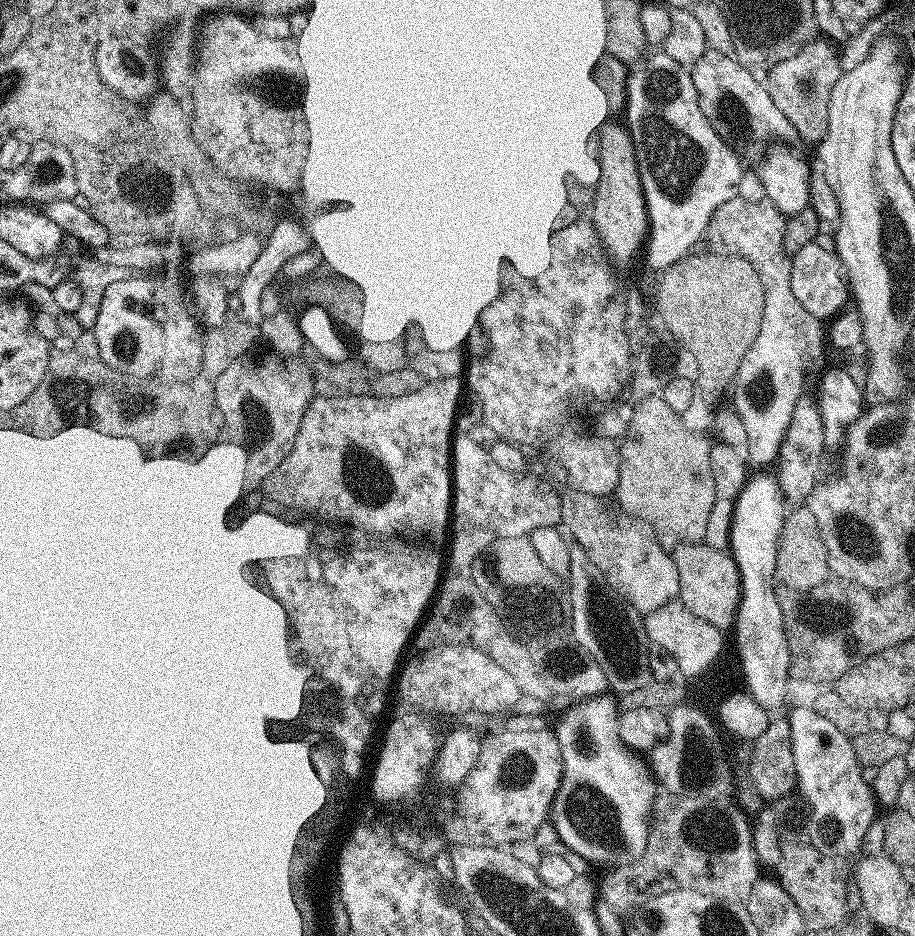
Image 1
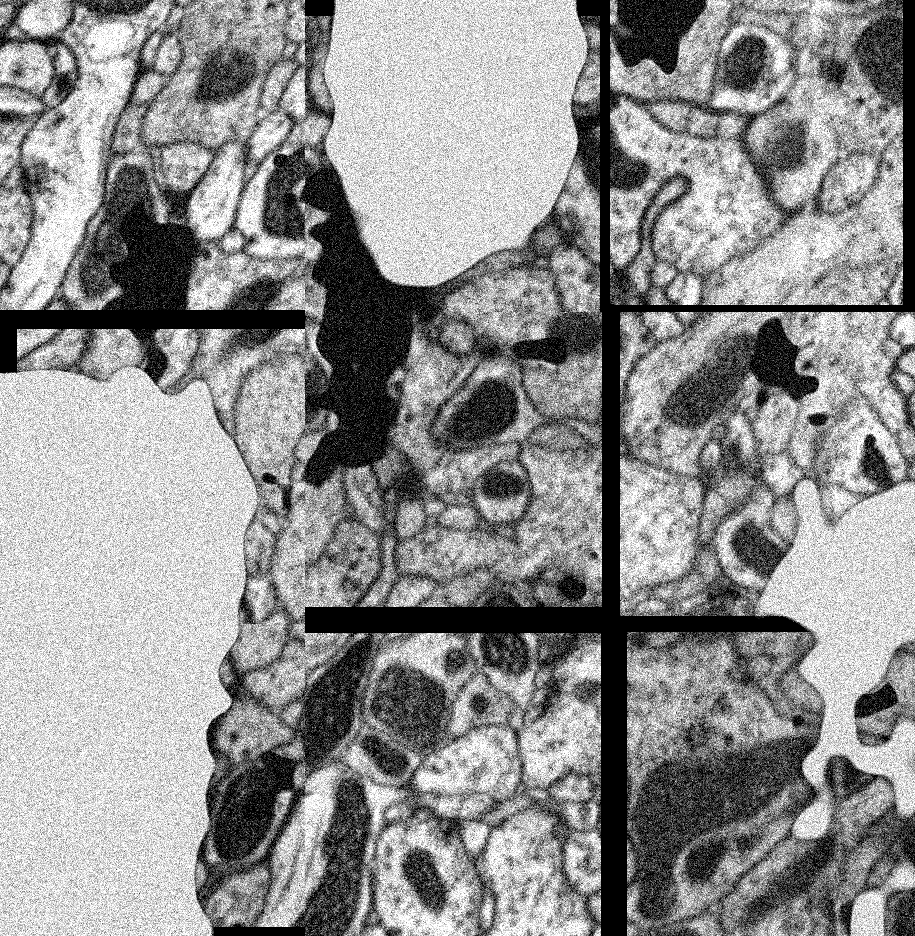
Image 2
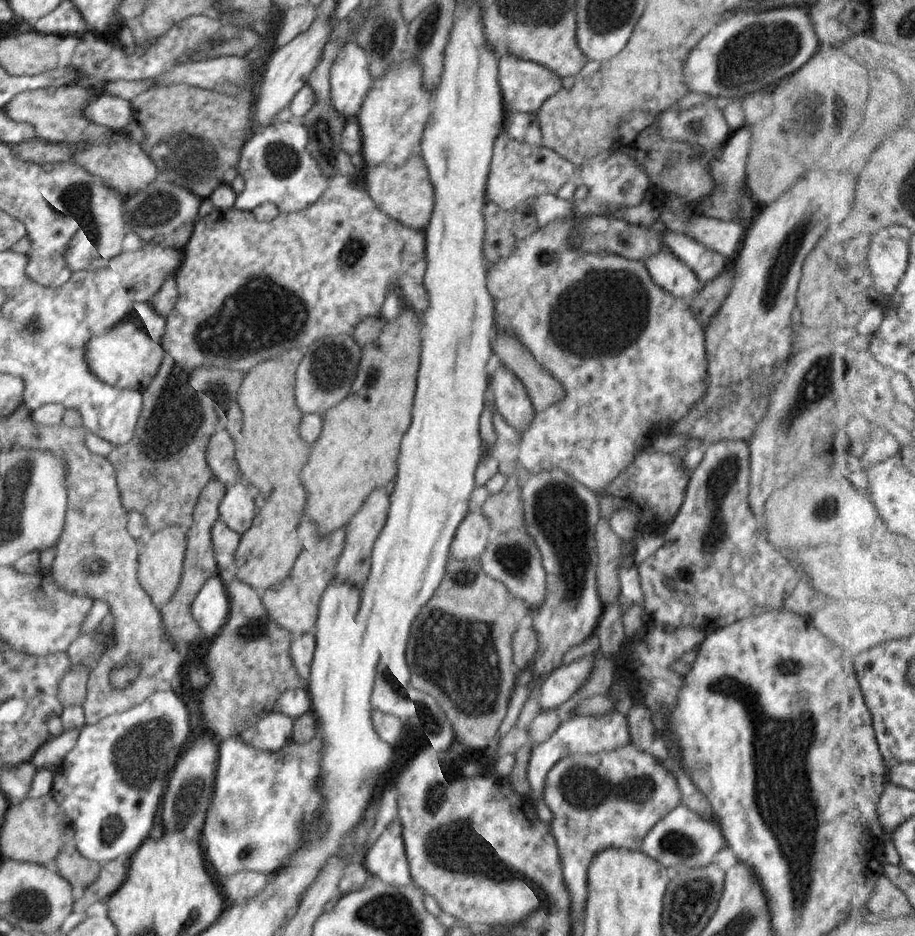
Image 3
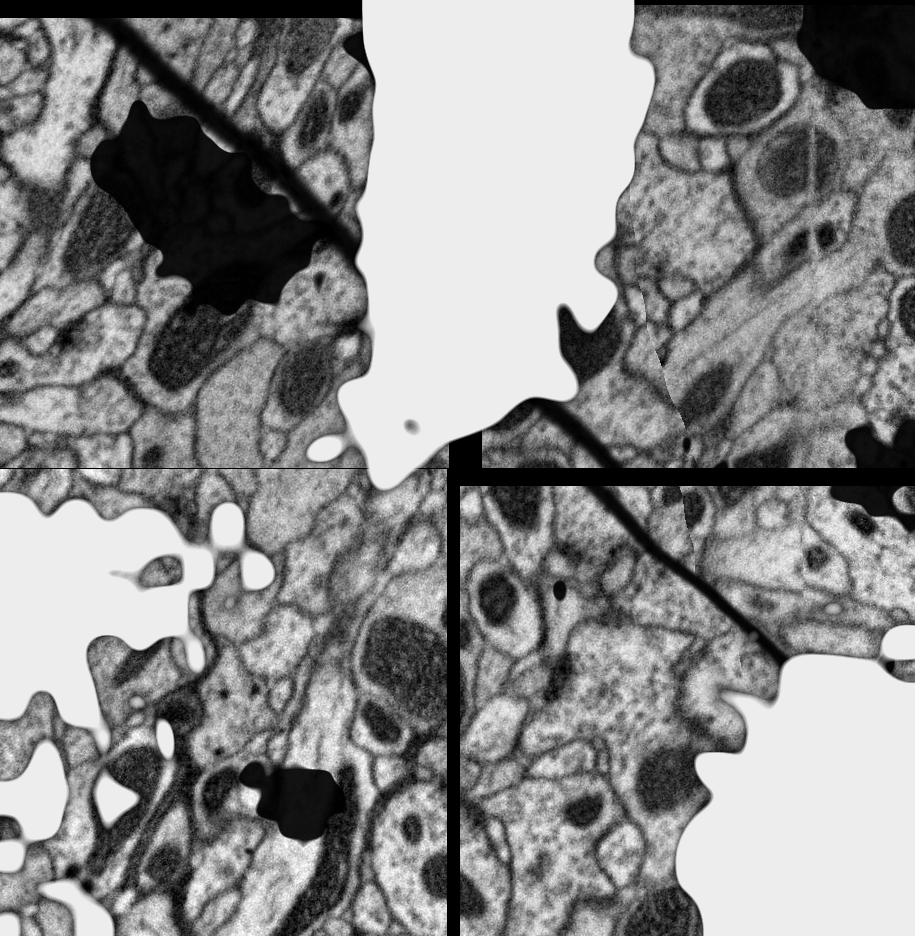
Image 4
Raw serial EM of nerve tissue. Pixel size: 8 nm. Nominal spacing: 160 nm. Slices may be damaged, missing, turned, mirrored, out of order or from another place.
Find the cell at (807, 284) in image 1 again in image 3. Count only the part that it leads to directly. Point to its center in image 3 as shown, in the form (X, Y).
(3, 322)

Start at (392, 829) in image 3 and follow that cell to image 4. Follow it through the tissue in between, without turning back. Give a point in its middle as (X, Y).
(369, 915)

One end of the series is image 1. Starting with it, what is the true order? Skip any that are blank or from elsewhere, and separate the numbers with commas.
1, 2, 4, 3

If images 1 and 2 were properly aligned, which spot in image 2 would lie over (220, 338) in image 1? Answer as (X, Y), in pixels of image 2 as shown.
(779, 429)

